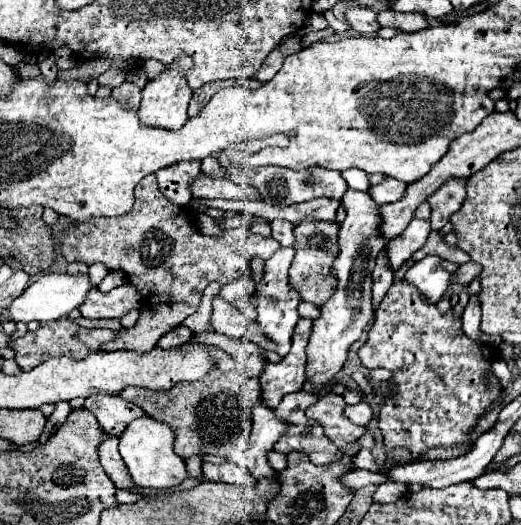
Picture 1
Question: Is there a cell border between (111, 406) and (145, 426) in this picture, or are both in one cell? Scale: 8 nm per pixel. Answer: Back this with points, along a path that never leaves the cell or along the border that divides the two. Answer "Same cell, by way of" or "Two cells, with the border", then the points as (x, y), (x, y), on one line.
Two cells, with the border (120, 438), (120, 435), (122, 435), (122, 433), (125, 431), (125, 428), (132, 421), (134, 421), (134, 419), (139, 419), (140, 417), (146, 416)

